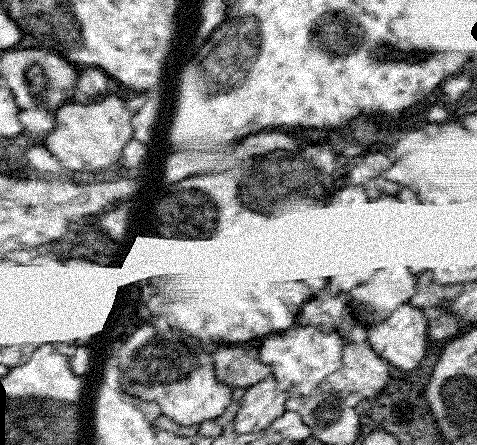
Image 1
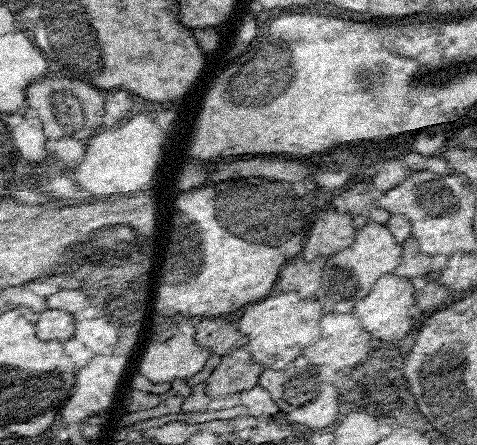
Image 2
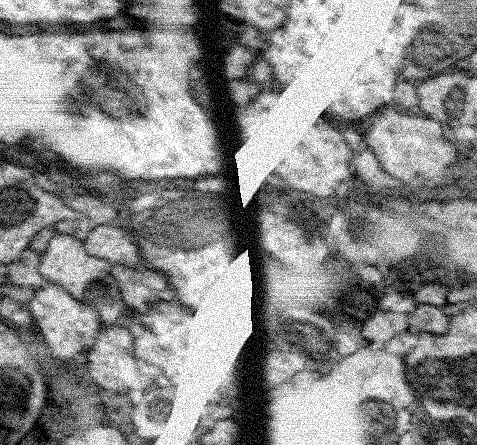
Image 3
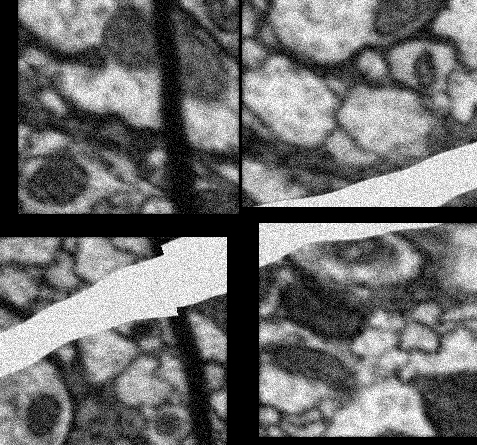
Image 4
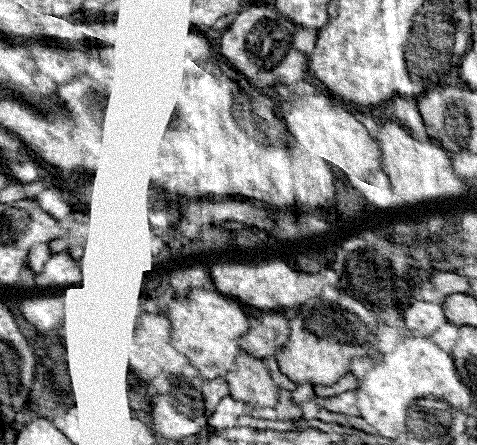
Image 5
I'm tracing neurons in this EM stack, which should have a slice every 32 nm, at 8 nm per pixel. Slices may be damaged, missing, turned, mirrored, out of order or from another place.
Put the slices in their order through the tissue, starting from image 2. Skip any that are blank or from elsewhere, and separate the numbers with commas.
2, 5, 1, 3, 4

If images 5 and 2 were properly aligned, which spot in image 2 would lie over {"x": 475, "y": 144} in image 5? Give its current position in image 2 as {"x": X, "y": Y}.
{"x": 54, "y": 131}

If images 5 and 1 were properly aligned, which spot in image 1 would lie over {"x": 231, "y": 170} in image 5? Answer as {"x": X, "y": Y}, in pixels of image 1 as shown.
{"x": 274, "y": 100}

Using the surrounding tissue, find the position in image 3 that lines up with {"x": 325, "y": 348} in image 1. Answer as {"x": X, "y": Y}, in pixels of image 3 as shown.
{"x": 147, "y": 330}

